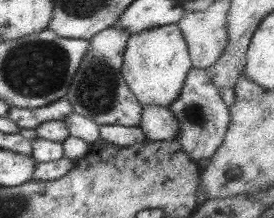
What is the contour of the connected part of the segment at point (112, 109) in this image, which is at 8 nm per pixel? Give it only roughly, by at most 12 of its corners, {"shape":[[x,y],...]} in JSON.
{"shape":[[128,31],[93,34],[64,97],[99,126],[137,127],[121,75]]}

